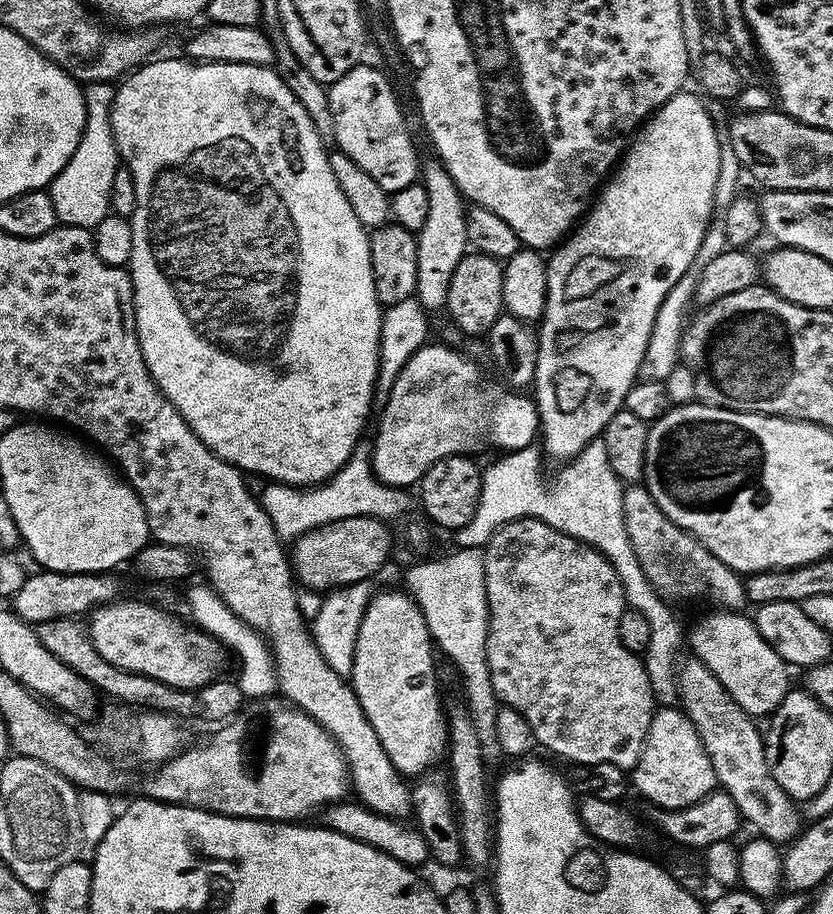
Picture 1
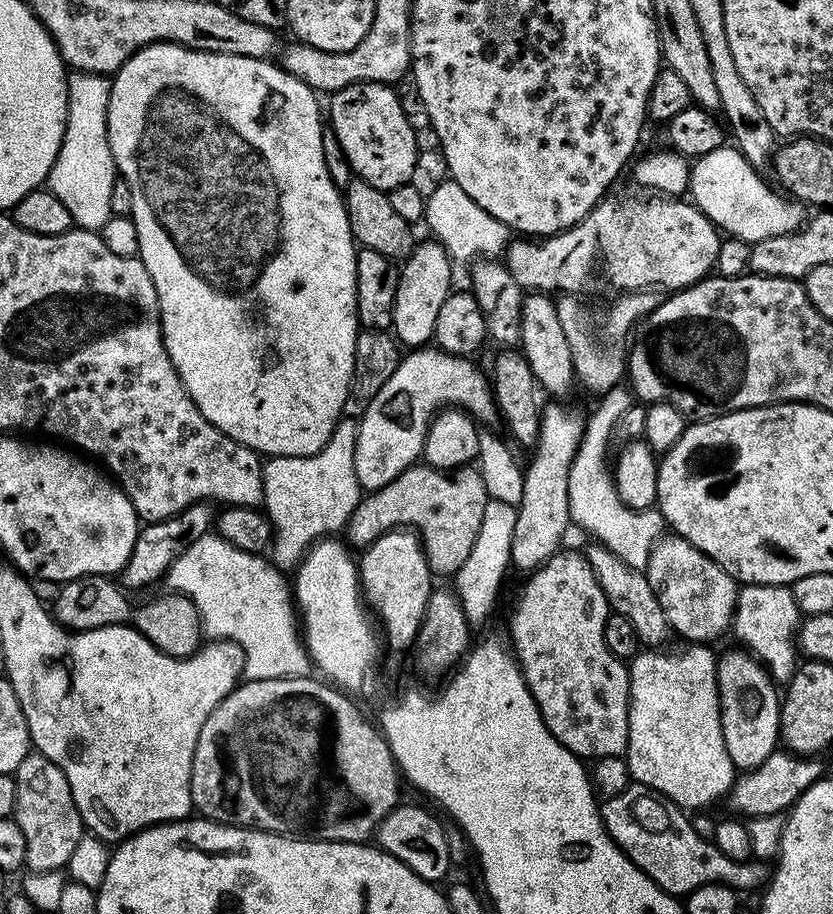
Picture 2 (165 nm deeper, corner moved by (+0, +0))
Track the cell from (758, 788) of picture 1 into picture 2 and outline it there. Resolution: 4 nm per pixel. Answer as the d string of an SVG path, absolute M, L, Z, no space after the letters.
M595 542L589 543L589 545L586 555L602 590L606 594L609 609L615 615L624 616L632 623L634 630L640 635L641 645L652 650L667 645L664 643L667 642L668 636L670 637L670 629L662 614L662 606L658 606L658 598L654 598L654 590L650 590L647 575L641 569L626 566L622 562L622 558L618 558L618 554L606 550L606 546Z

